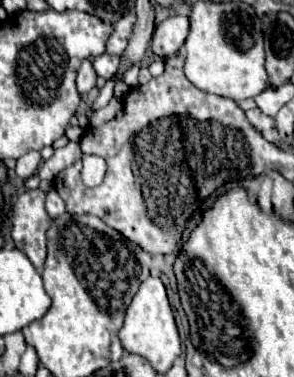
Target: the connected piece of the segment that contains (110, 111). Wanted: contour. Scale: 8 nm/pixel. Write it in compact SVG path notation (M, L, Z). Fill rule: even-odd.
M113 97L109 103L104 107L95 112L95 114L90 119L90 127L97 127L102 125L103 123L113 119L117 112L122 107L122 100Z

